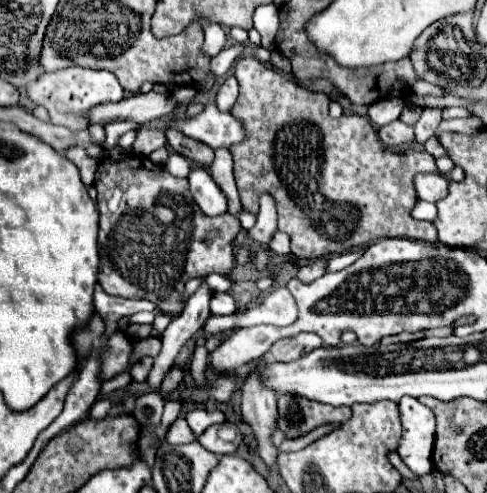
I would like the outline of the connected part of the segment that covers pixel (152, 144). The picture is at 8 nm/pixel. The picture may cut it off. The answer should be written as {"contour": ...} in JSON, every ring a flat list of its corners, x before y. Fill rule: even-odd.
{"contour":[[143,127,137,131,137,139,133,143,133,151,137,155,151,155,155,149,165,145,165,135,161,129]]}

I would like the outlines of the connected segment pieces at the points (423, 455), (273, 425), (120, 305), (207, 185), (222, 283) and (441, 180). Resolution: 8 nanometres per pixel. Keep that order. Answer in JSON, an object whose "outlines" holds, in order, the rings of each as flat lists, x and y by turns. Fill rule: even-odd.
{"outlines":[[[405,395,399,401,403,435,397,447,399,457,411,469,413,475,421,477,433,469,431,455,435,443,435,417,429,407,419,403,415,397]],[[249,379,243,387,243,401,241,401,243,421,251,425,253,435,257,439,257,453,265,461,269,469,277,471,277,447,271,443,271,435,277,429,277,399,273,393,265,391,257,379]],[[97,285,97,289,95,289,95,295,93,295,93,307,95,307,95,313,99,313,105,321,119,321,121,317,127,317,127,315,135,315,135,313,139,313,139,311,155,311,157,309,157,305,155,303,151,303,151,301,147,301,147,299,135,299,135,301,131,301,131,299,121,299,121,297,111,297,111,295,107,295,105,291,101,291,99,289,99,285]],[[193,169,189,175,191,193,205,215,223,215,227,213,227,197,217,187,213,177,205,169]],[[211,273,211,275,207,277,207,283,211,285,211,291,213,291,213,293,229,293,235,281,233,281,229,275]],[[425,173,415,175,415,189,419,199,423,201,437,203,447,195,447,185,449,181,443,175,425,175]]]}

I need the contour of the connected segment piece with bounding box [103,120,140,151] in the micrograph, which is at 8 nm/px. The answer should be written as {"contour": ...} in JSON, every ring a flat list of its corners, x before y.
{"contour":[[129,120,113,121,104,125,106,139,103,143,103,149,107,149,107,151,115,149,115,147,117,147,117,141,121,135,130,130,137,130,139,127,139,124]]}

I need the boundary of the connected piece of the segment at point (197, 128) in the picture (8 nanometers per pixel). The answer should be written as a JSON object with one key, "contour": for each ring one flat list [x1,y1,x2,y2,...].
{"contour":[[207,103,203,111,195,117,173,119,167,127,181,131,183,135,201,141,213,149,231,147,233,143,241,143,245,139,245,131,233,115,219,111,213,103]]}

